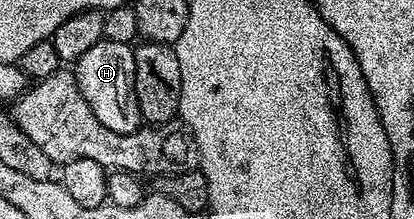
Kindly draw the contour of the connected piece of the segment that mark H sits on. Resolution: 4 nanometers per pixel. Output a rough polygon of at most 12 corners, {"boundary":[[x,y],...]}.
{"boundary":[[102,38],[75,62],[87,106],[115,134],[142,127],[133,48]]}

